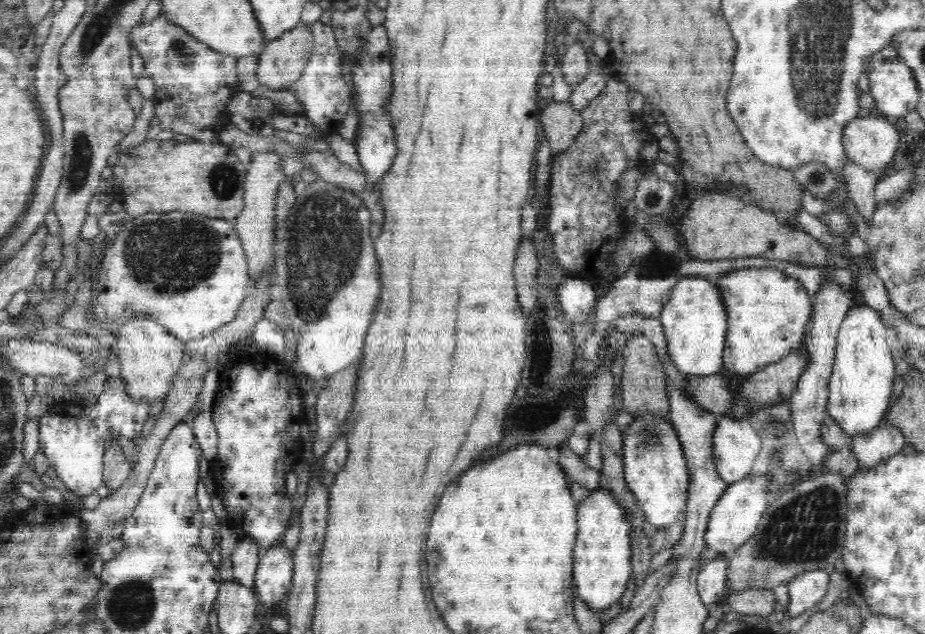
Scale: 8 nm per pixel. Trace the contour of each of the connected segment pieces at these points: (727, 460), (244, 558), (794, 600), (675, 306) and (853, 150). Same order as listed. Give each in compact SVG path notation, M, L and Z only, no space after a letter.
M717 416L713 435L716 471L725 483L735 483L751 472L761 451L762 437L756 423L746 418Z
M250 535L239 536L231 553L234 580L253 589L254 576L256 576L256 568L258 568L262 552L263 549L252 541Z
M824 569L811 570L796 575L786 582L789 601L784 612L789 617L800 616L817 606L828 588L829 575Z
M686 275L671 291L659 319L666 337L666 349L678 370L685 375L708 376L723 370L728 315L721 291L711 277Z
M874 112L868 117L854 118L842 132L844 149L850 161L870 170L870 173L876 173L880 178L887 173L887 170L890 170L893 164L894 155L899 150L900 136L891 119Z

